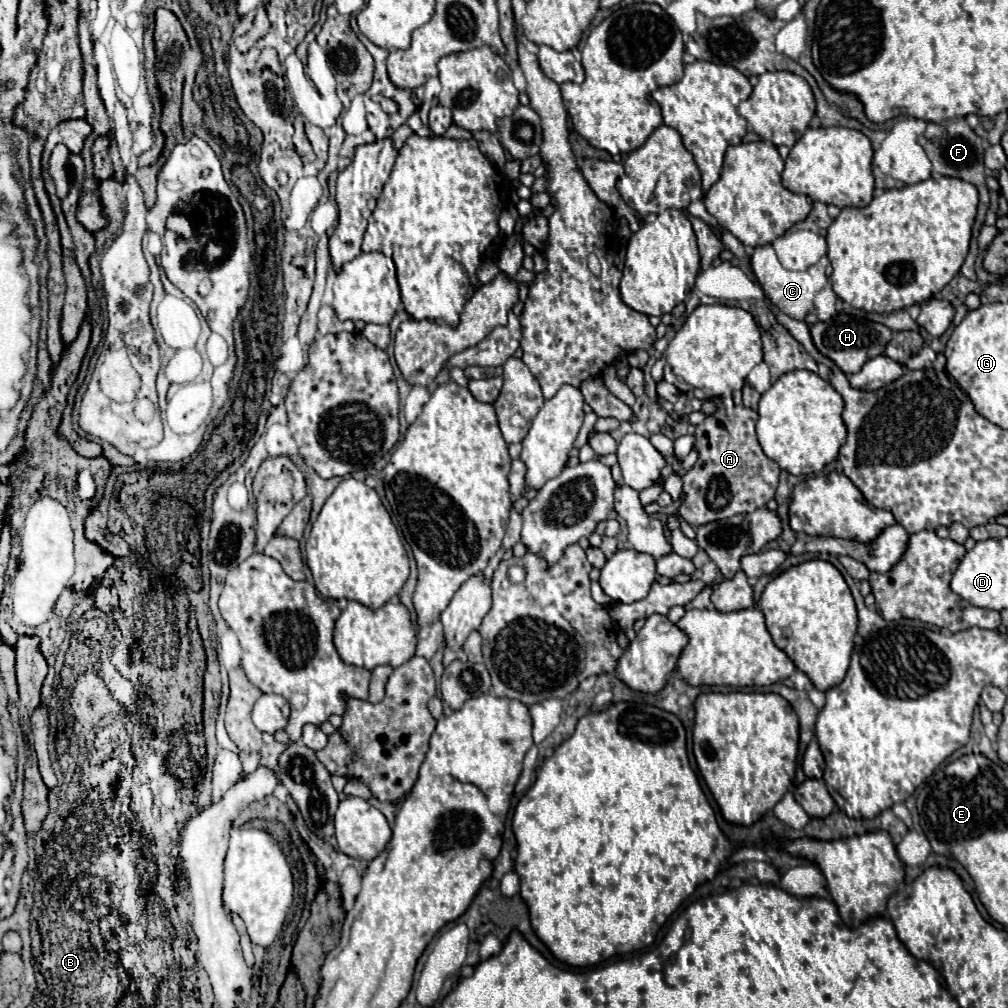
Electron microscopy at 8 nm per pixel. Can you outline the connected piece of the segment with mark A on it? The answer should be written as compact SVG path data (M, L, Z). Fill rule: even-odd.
M734 405L732 409L718 407L712 417L706 417L696 427L696 445L698 461L682 477L686 499L680 505L678 513L692 527L706 525L716 521L720 513L718 501L730 501L730 517L738 513L750 513L758 507L764 507L776 491L778 477L776 461L768 459L756 439L756 421L758 413L744 405Z

